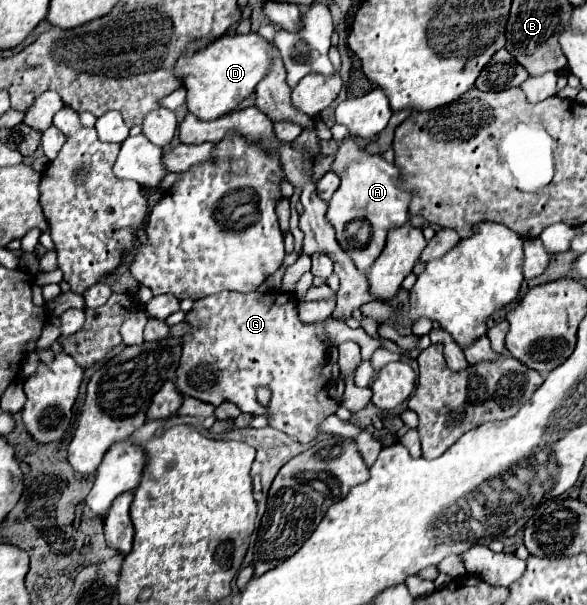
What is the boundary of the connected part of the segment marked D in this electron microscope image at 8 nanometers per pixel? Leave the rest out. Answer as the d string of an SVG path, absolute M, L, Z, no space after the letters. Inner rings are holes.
M250 32L236 36L228 34L222 40L214 40L200 52L188 52L188 56L176 64L176 68L180 68L180 76L184 76L184 86L188 90L188 110L202 120L216 120L234 112L240 102L254 94L258 82L272 68L272 48L274 46L258 32Z

